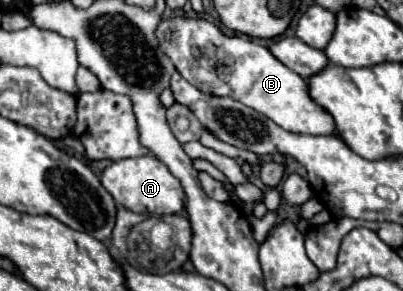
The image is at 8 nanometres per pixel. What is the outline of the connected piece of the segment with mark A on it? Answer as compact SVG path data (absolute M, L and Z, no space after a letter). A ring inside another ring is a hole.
M153 154L113 162L111 166L107 166L103 170L101 184L113 196L117 206L123 206L123 208L137 212L137 214L153 214L153 216L177 214L185 206L185 192L183 192L181 182Z

